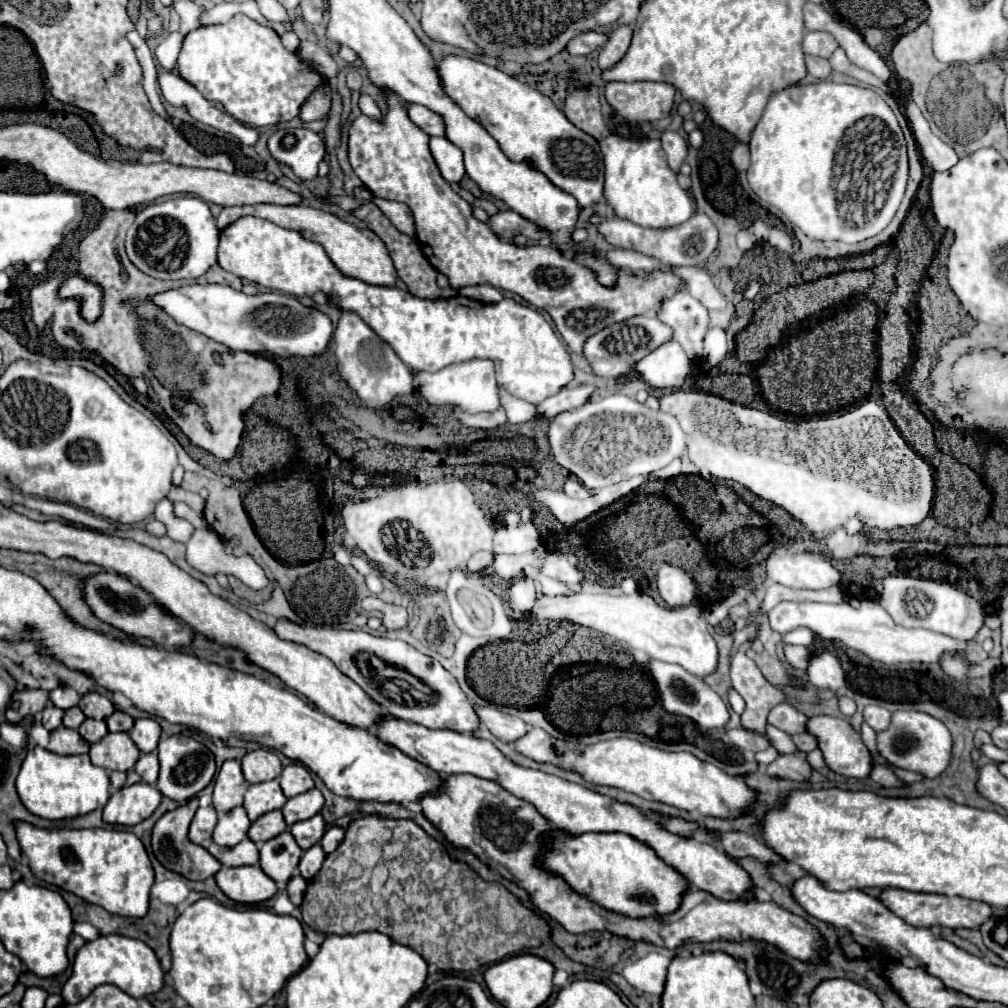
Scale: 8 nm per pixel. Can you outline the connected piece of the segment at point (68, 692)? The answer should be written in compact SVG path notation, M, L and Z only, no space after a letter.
M59 686L51 692L51 702L57 708L67 710L67 708L73 708L73 706L79 704L79 694L71 686Z

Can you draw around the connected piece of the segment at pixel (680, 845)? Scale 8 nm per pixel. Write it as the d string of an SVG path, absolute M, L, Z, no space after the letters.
M385 718L377 722L377 732L379 738L407 756L419 760L421 764L437 770L441 776L451 776L451 774L473 774L477 778L493 780L501 784L507 792L513 796L533 804L545 820L549 820L555 828L567 830L571 834L585 834L585 832L625 832L635 836L641 842L647 842L659 858L663 858L669 866L679 870L695 888L705 890L713 894L719 900L749 900L755 894L755 884L751 876L733 860L729 858L723 850L719 852L715 846L691 840L691 838L681 838L669 834L659 822L651 820L645 816L639 808L631 804L623 804L617 800L611 800L609 796L597 794L587 790L585 786L579 786L575 782L567 782L563 778L557 778L553 774L545 774L541 770L531 770L525 766L519 766L505 758L501 750L497 750L491 742L453 732L453 730L429 730L425 726L405 722L399 718Z

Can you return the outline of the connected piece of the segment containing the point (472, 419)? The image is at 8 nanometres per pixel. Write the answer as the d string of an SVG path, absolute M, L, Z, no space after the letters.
M455 408L455 416L457 416L457 420L461 424L465 424L469 428L481 428L481 430L493 430L493 428L497 428L497 426L507 422L507 416L505 416L503 408L493 412L493 414L473 414L473 416L461 412L459 408Z

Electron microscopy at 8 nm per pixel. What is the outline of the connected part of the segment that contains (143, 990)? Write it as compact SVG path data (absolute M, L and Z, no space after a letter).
M109 934L109 936L99 936L93 942L87 942L77 952L77 958L73 964L73 974L65 982L61 996L67 1004L77 1004L77 1002L85 1000L85 996L89 996L89 992L93 992L93 988L97 988L101 984L115 984L129 996L143 998L143 996L159 992L163 988L163 982L165 982L165 972L157 960L155 952L145 942L127 938L121 934Z

